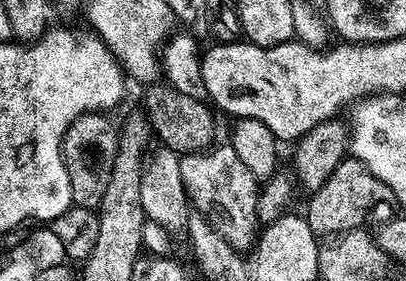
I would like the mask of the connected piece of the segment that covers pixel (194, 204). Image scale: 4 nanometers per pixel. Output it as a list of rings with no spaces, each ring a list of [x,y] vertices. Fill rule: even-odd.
[[[229,144],[220,145],[205,152],[181,157],[182,184],[188,193],[191,209],[202,214],[231,248],[248,252],[255,247],[262,226],[261,187],[250,169],[242,164],[234,148]]]

